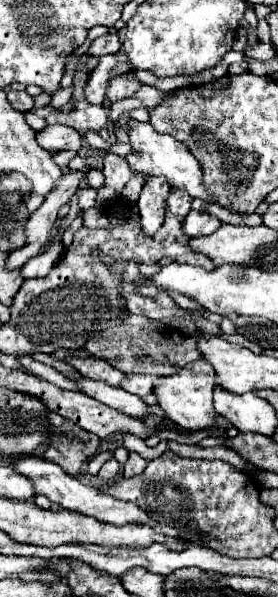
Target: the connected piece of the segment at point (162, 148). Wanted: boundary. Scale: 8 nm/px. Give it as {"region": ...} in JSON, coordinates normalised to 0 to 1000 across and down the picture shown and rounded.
{"region":[[[442,188],[421,201],[421,208],[464,224],[464,235],[478,241],[478,251],[471,258],[457,261],[457,271],[471,278],[471,285],[486,288],[522,288],[522,291],[543,291],[543,295],[586,295],[601,298],[601,305],[622,312],[622,315],[644,315],[644,318],[665,318],[680,328],[694,332],[723,332],[723,335],[745,335],[745,338],[766,338],[766,332],[737,322],[730,315],[730,288],[723,288],[723,278],[716,271],[694,265],[694,258],[673,251],[673,245],[658,245],[644,235],[615,231],[615,228],[594,228],[594,224],[572,224],[558,221],[558,214],[536,208],[536,204],[493,204],[493,201],[471,201],[464,198],[464,188]]]}

